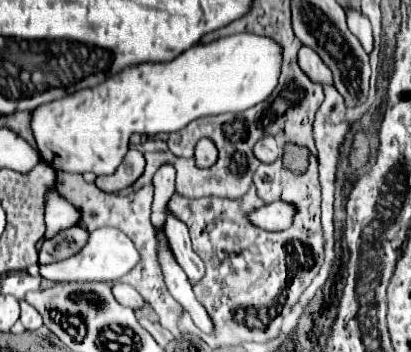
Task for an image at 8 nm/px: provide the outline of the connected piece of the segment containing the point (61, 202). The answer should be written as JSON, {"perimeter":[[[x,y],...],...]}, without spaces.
{"perimeter":[[[56,188],[46,190],[44,210],[46,210],[44,238],[54,238],[54,236],[58,236],[58,232],[64,232],[64,230],[80,224],[78,208],[74,208],[74,204],[70,204]]]}

